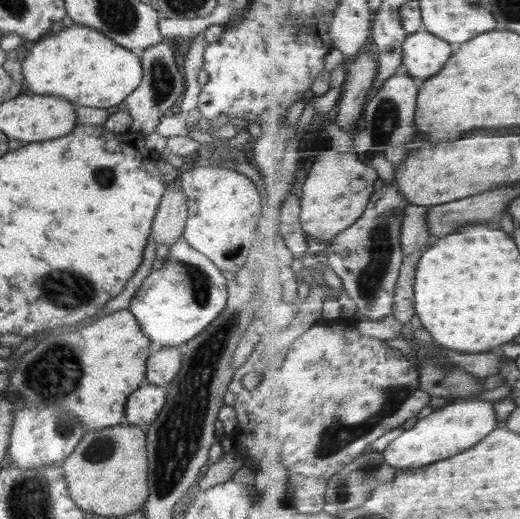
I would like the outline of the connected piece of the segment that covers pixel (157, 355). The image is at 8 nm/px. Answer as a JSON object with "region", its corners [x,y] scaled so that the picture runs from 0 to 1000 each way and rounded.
{"region":[[[298,669],[279,701],[279,734],[321,748],[350,705],[348,669]]]}

